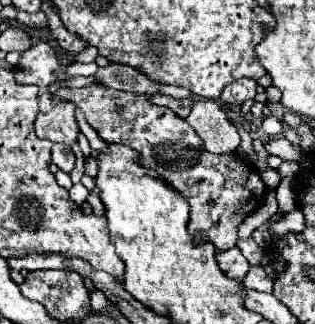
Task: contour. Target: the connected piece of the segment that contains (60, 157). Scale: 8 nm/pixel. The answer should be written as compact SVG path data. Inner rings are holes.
M54 145L52 147L52 163L58 165L60 171L70 173L74 169L74 153L68 145Z

